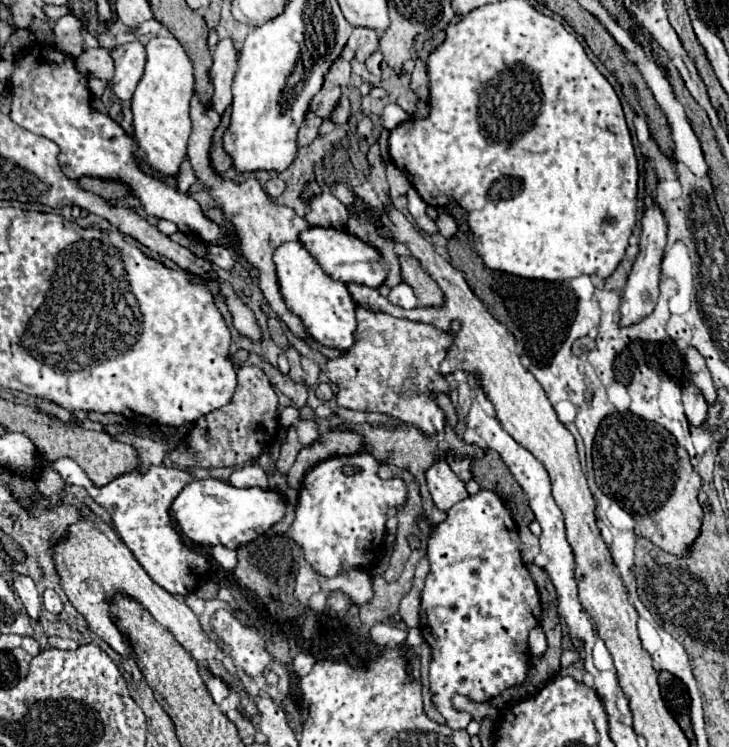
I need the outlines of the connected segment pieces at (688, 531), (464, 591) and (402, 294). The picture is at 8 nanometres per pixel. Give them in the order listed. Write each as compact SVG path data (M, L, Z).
M616 413L602 421L596 439L594 439L594 471L596 471L596 485L602 489L604 495L610 495L622 509L628 509L636 521L634 533L640 537L650 539L660 549L676 555L688 557L696 537L700 537L704 511L698 503L698 493L702 487L700 475L692 469L688 453L678 447L676 439L656 423L642 421L632 413Z
M480 489L478 495L456 503L448 511L448 519L430 531L428 521L420 521L422 531L428 535L428 561L430 573L426 577L426 587L422 591L422 609L420 609L420 631L426 643L432 649L430 661L430 693L432 703L446 719L452 729L466 729L472 721L470 715L458 713L450 699L458 693L476 703L486 703L502 691L522 685L530 669L530 651L528 651L528 633L540 625L540 593L520 559L520 537L518 529L502 503L502 499L486 489Z
M404 283L396 285L396 287L390 291L388 301L394 303L394 305L398 305L398 307L402 307L402 309L416 309L416 307L418 307L418 299L416 299L412 287L410 287L410 285L404 285Z

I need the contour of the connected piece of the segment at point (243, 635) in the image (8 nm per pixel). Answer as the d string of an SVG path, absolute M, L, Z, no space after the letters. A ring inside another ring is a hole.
M218 611L212 617L212 627L228 647L232 663L248 675L260 675L272 661L264 651L264 639L256 629L240 625L240 621L228 611Z

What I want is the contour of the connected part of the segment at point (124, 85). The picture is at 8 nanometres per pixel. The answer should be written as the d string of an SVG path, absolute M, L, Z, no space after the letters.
M134 41L120 45L112 51L114 63L116 63L116 75L112 79L112 91L118 99L130 101L136 85L140 83L140 77L144 75L146 65L146 53L144 43Z

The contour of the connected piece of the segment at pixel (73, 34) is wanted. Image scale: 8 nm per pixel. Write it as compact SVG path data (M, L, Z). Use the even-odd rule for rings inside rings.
M68 13L68 15L60 17L60 21L56 21L54 43L62 53L78 57L84 51L84 41L80 37L80 25L82 25L82 21L78 17L74 17L72 13Z

